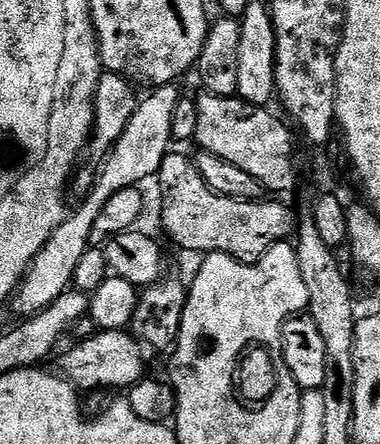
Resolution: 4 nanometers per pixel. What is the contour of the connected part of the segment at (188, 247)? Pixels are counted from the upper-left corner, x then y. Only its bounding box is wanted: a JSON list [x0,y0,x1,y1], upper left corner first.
[159,150,298,264]

